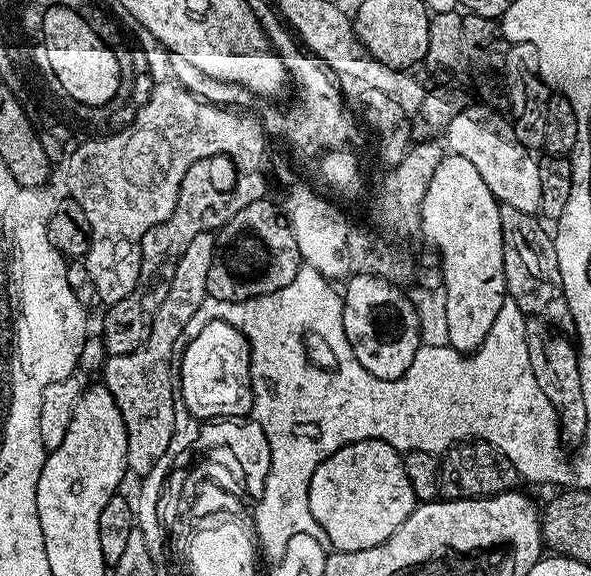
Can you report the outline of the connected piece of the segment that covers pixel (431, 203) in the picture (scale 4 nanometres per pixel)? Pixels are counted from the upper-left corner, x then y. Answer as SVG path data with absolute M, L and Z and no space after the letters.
M452 153L442 157L423 197L419 231L438 251L433 250L439 256L446 287L449 345L457 351L472 353L480 349L507 296L501 208L474 165Z

